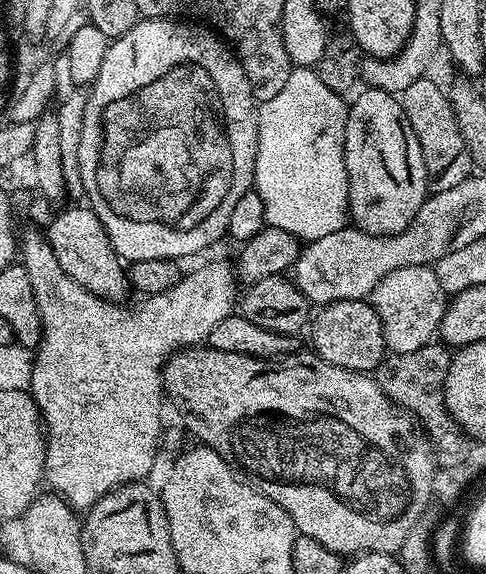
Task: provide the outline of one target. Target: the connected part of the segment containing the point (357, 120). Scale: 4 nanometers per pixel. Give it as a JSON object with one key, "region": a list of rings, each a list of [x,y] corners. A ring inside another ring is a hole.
{"region":[[[369,87],[354,103],[350,102],[345,117],[345,168],[349,178],[349,217],[352,226],[372,235],[399,235],[419,213],[426,195],[430,194],[431,173],[425,167],[419,141],[401,108],[400,98],[380,87]]]}

